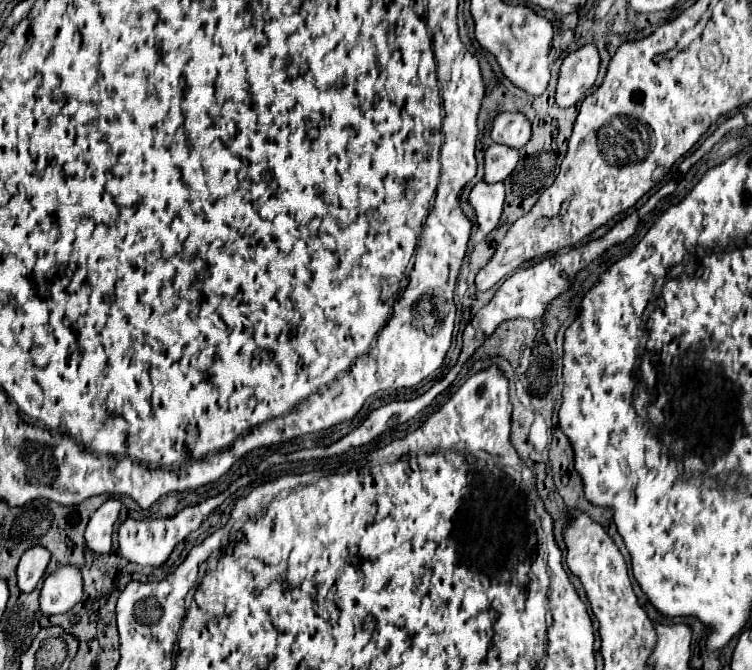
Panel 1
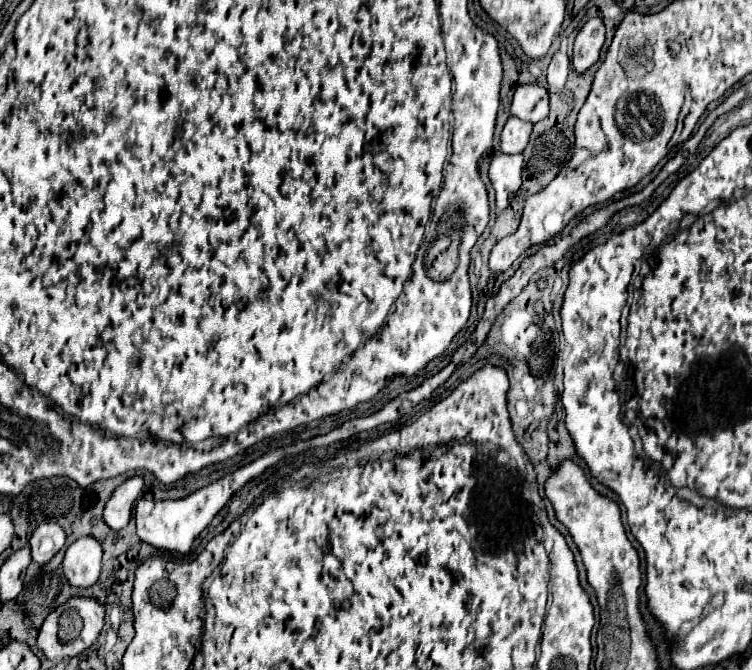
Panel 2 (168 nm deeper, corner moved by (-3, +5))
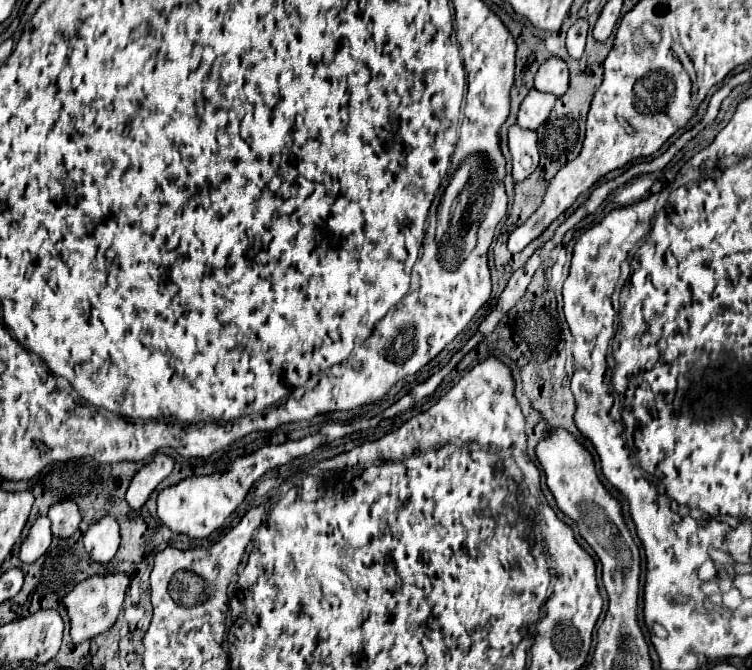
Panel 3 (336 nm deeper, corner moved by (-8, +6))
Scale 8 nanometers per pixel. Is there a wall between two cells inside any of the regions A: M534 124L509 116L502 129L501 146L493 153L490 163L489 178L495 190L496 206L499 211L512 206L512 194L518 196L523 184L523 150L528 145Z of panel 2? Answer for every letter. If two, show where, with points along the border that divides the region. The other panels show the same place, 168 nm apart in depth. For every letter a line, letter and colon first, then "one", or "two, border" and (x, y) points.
A: two, border (500, 151), (506, 154), (522, 153)

